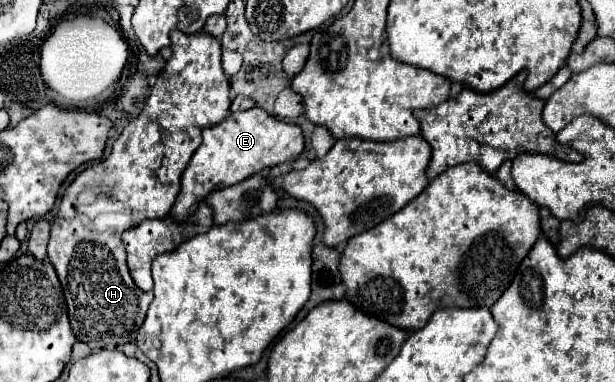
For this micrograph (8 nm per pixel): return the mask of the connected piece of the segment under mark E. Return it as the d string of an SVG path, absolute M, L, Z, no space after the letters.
M250 108L246 112L234 112L216 126L202 130L202 144L192 154L184 174L182 188L170 210L170 216L178 222L188 220L198 204L214 190L242 182L244 178L282 162L290 162L304 150L302 130L294 124L286 124L266 114L262 108Z

